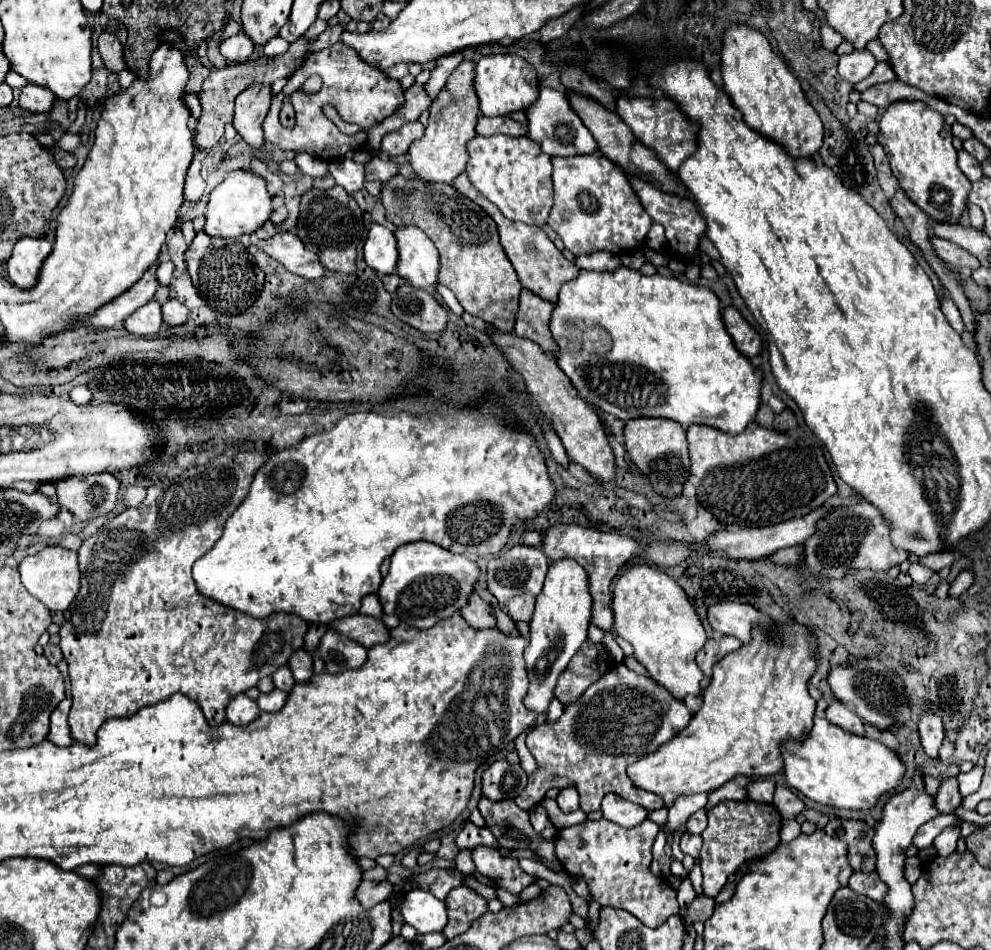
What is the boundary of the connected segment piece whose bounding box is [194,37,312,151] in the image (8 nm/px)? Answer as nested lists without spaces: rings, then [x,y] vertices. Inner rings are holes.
[[[300,37],[294,43],[290,43],[288,51],[284,55],[266,59],[264,55],[260,59],[250,59],[246,63],[238,63],[232,67],[224,67],[224,69],[216,69],[212,71],[206,81],[202,83],[202,89],[198,93],[198,99],[202,103],[202,117],[196,125],[196,133],[194,133],[194,141],[198,145],[198,149],[212,149],[214,145],[218,145],[218,141],[224,135],[224,125],[232,123],[232,115],[234,115],[234,99],[238,93],[242,93],[244,89],[248,89],[252,83],[260,83],[260,85],[272,85],[276,79],[284,79],[284,77],[292,77],[298,67],[302,67],[304,57],[308,55],[312,45],[312,39]]]

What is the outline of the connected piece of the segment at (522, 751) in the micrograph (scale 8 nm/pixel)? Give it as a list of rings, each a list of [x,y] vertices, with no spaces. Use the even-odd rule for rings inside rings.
[[[522,733],[514,743],[516,743],[516,751],[518,751],[518,757],[520,757],[520,765],[522,765],[522,769],[524,769],[528,775],[532,775],[532,773],[536,773],[536,761],[534,761],[532,753],[528,751],[524,739],[526,739],[526,735]]]

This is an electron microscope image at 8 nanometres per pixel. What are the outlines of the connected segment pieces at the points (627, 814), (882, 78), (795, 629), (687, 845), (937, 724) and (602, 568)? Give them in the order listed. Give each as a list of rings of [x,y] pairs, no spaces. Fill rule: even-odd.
[[[608,793],[602,801],[602,815],[604,819],[618,823],[622,827],[636,827],[644,819],[648,819],[648,811],[642,809],[642,805],[634,805],[632,801],[626,801],[618,797],[616,793]]]
[[[884,61],[884,63],[878,63],[876,65],[876,69],[872,71],[872,75],[870,77],[866,77],[866,81],[860,81],[858,85],[856,85],[856,89],[858,91],[866,91],[868,87],[872,87],[872,85],[878,85],[878,83],[888,83],[888,81],[892,81],[896,75],[894,75],[894,71],[892,71],[892,67],[890,67],[890,63],[888,61]]]
[[[792,623],[792,625],[780,625],[780,643],[766,643],[766,641],[762,641],[762,639],[764,639],[762,633],[756,631],[750,645],[742,645],[736,653],[726,655],[724,659],[718,661],[718,665],[714,665],[712,681],[710,681],[710,685],[706,687],[706,691],[702,693],[702,699],[704,699],[702,709],[692,717],[692,721],[688,723],[688,727],[686,727],[684,731],[680,731],[674,739],[670,739],[666,745],[662,745],[658,751],[654,751],[654,755],[646,755],[646,757],[638,759],[636,763],[632,763],[632,765],[628,767],[628,775],[630,775],[630,779],[632,779],[632,783],[634,783],[636,787],[646,789],[646,791],[652,791],[652,793],[658,793],[658,795],[664,799],[666,807],[672,807],[672,803],[674,803],[674,799],[676,799],[678,795],[690,795],[690,793],[700,793],[700,791],[710,793],[710,791],[718,789],[720,785],[724,785],[726,781],[730,781],[730,779],[736,777],[736,775],[744,775],[744,777],[758,779],[758,777],[776,775],[776,773],[780,773],[780,771],[784,769],[784,761],[782,761],[782,755],[780,755],[782,743],[784,743],[784,741],[804,741],[806,737],[810,737],[816,701],[810,697],[806,683],[808,683],[808,679],[812,677],[812,673],[814,673],[814,669],[816,669],[816,659],[814,659],[814,655],[812,655],[812,651],[814,651],[816,645],[814,645],[814,637],[808,635],[808,631],[806,631],[802,625],[796,625],[796,623]]]
[[[684,833],[682,835],[682,839],[680,839],[682,853],[692,855],[692,857],[698,857],[700,847],[702,847],[702,837],[700,835],[690,835],[690,833]]]
[[[924,709],[920,719],[918,719],[918,735],[920,735],[920,741],[922,741],[922,747],[924,747],[926,755],[936,757],[938,747],[944,739],[942,717],[938,717],[936,713],[930,713],[930,709]]]
[[[552,525],[542,533],[542,551],[548,555],[550,563],[560,559],[574,559],[588,573],[588,589],[592,595],[592,623],[604,631],[612,629],[612,609],[610,609],[610,583],[616,577],[618,569],[636,553],[640,553],[640,545],[618,533],[602,533],[596,529],[580,527],[580,525]]]

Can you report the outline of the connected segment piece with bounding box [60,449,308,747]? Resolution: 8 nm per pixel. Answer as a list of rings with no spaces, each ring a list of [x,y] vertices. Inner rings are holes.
[[[270,449],[242,451],[234,457],[212,459],[206,463],[210,471],[196,471],[196,467],[186,469],[172,481],[174,485],[168,485],[168,481],[160,487],[152,485],[138,507],[112,517],[82,543],[78,551],[82,587],[64,613],[64,623],[60,627],[60,647],[72,681],[68,725],[74,741],[92,747],[96,743],[96,731],[104,721],[130,717],[142,707],[160,703],[176,693],[184,693],[196,701],[208,725],[216,727],[224,721],[224,709],[232,697],[248,691],[262,677],[286,665],[290,655],[304,645],[308,623],[300,617],[274,613],[262,621],[246,613],[234,613],[228,607],[202,599],[192,579],[194,561],[208,553],[222,537],[226,519],[248,495],[256,469],[264,465],[268,457]],[[190,519],[200,519],[200,523],[190,525]]]

